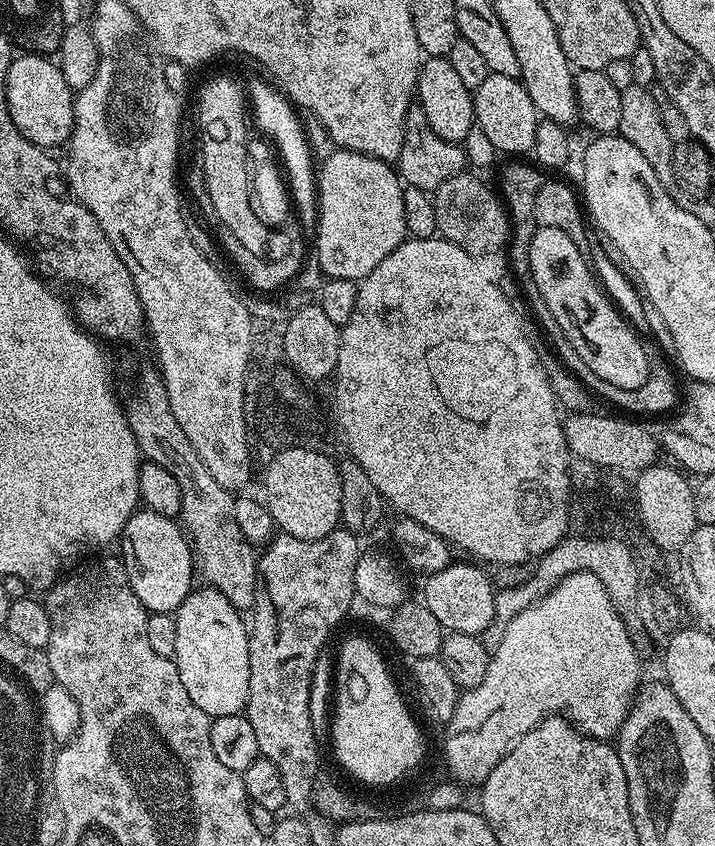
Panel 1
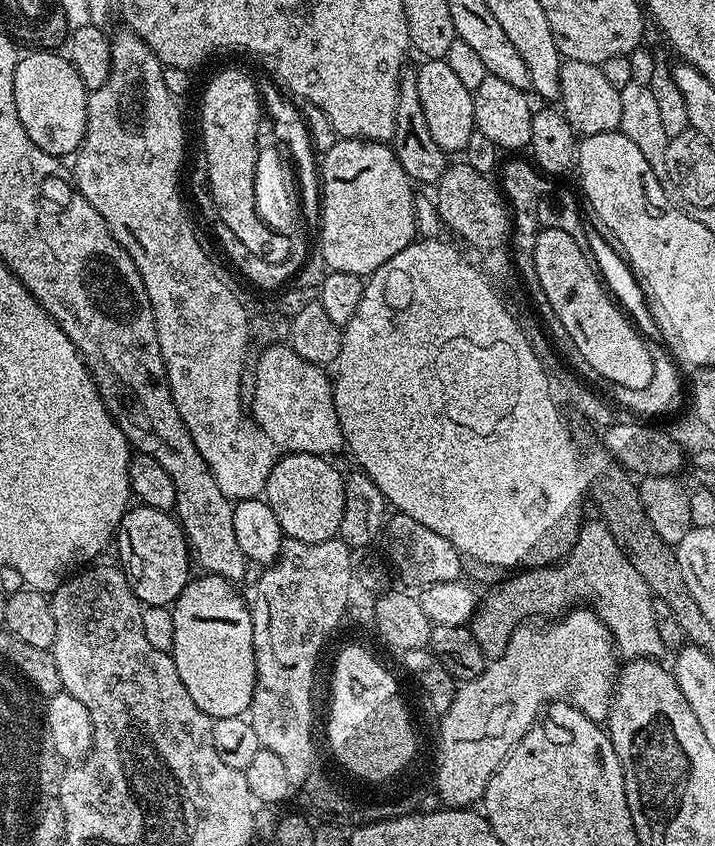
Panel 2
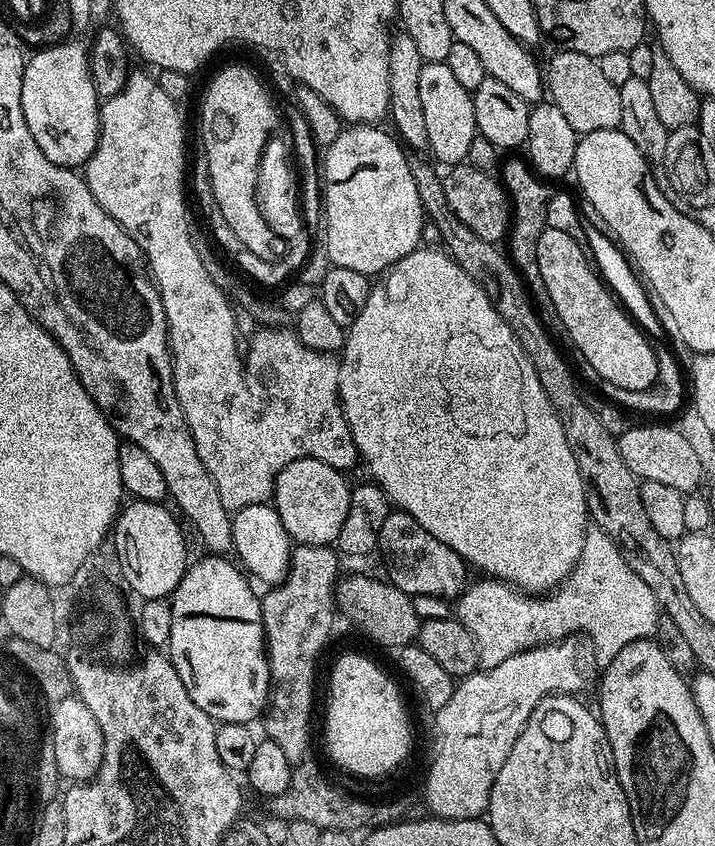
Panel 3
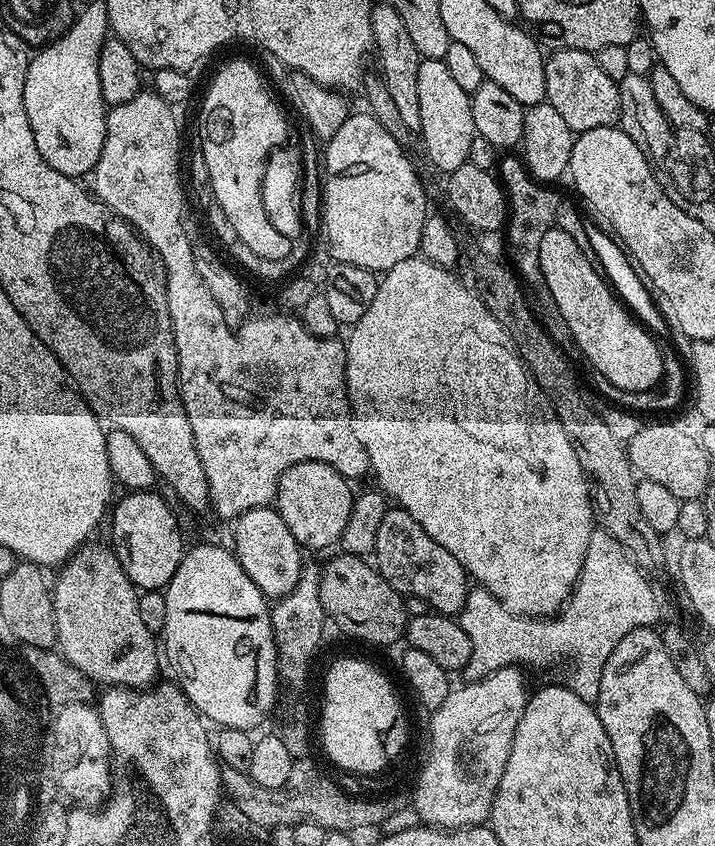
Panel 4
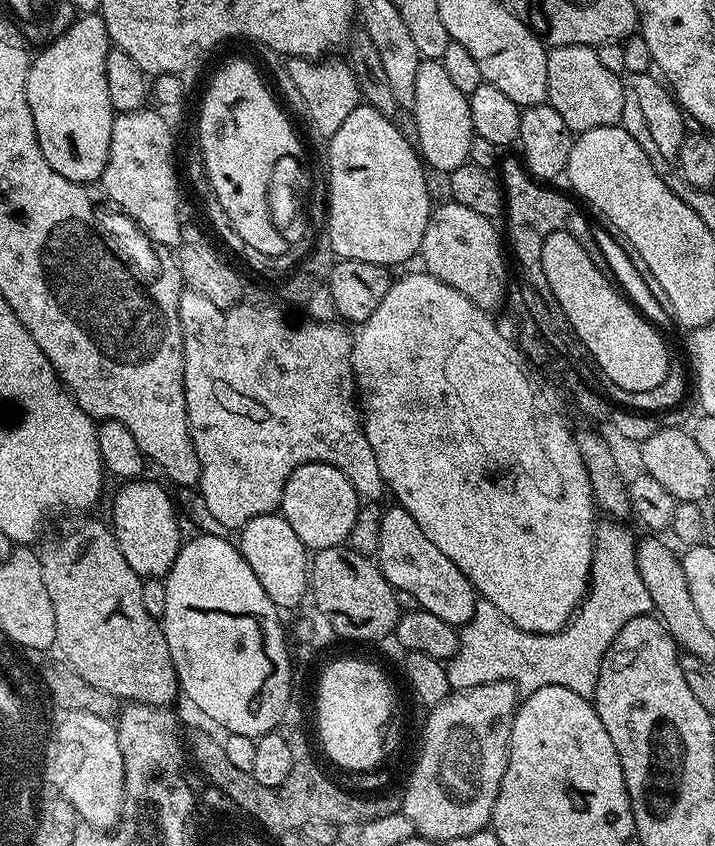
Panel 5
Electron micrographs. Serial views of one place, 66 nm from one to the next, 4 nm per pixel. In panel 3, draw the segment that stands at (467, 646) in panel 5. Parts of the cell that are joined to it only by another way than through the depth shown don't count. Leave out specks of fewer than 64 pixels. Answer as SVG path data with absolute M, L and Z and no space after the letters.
M595 526L588 529L582 554L572 573L543 598L533 598L495 578L480 578L477 584L471 584L463 589L455 601L454 616L462 622L462 626L470 630L470 634L474 634L474 642L478 642L481 669L498 666L498 662L506 662L506 658L524 651L525 648L559 642L565 636L579 633L579 628L585 628L589 632L587 635L590 637L597 665L603 666L610 663L618 650L625 649L632 642L655 637L662 615L660 604L654 594L650 594L650 586L646 586L646 582L642 582L642 578L638 578L638 574L630 570L623 552L612 541L610 534Z

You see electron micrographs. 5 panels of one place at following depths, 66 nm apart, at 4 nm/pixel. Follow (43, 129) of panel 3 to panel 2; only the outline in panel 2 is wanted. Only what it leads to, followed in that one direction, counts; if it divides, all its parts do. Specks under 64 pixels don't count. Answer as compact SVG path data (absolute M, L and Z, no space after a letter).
M32 50L29 56L21 55L14 70L14 106L18 106L18 118L22 126L26 126L26 134L30 134L30 142L46 154L61 158L71 157L80 151L80 144L88 132L88 98L89 91L84 87L82 78L78 78L78 70L69 62L67 55L56 50Z

